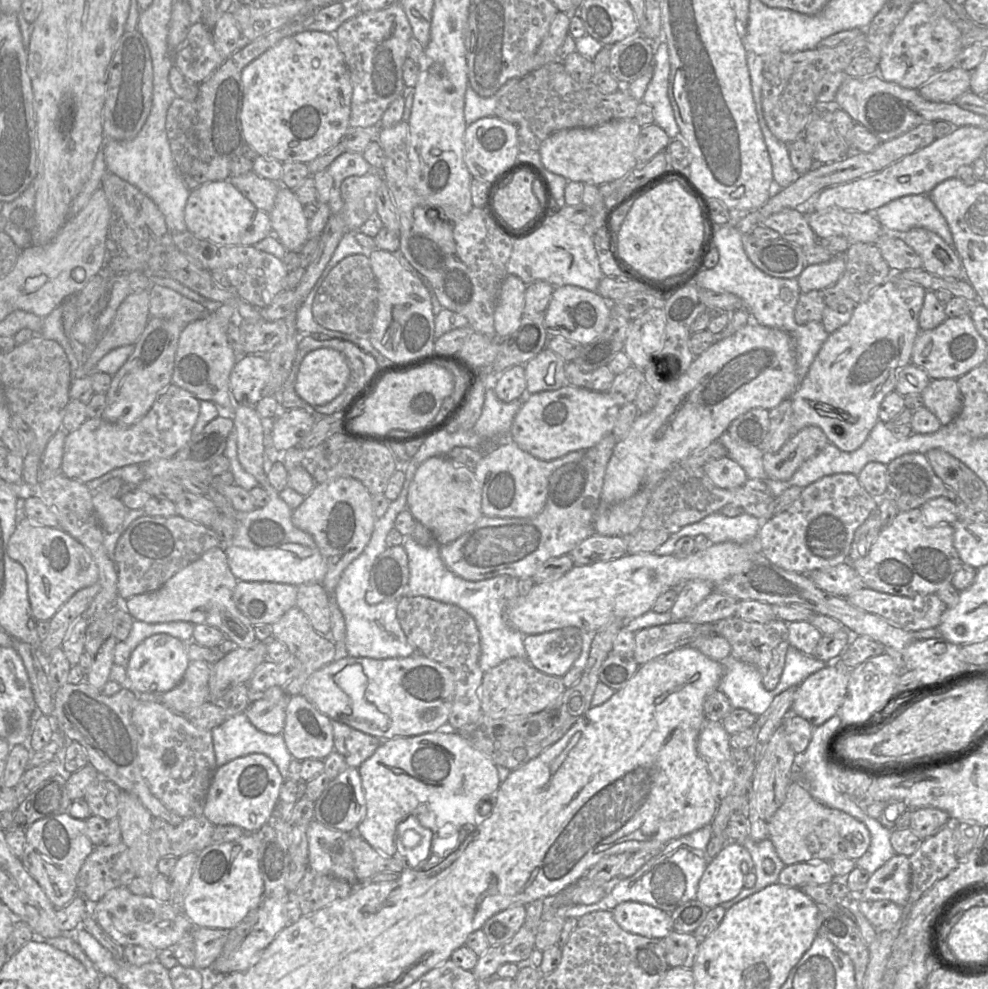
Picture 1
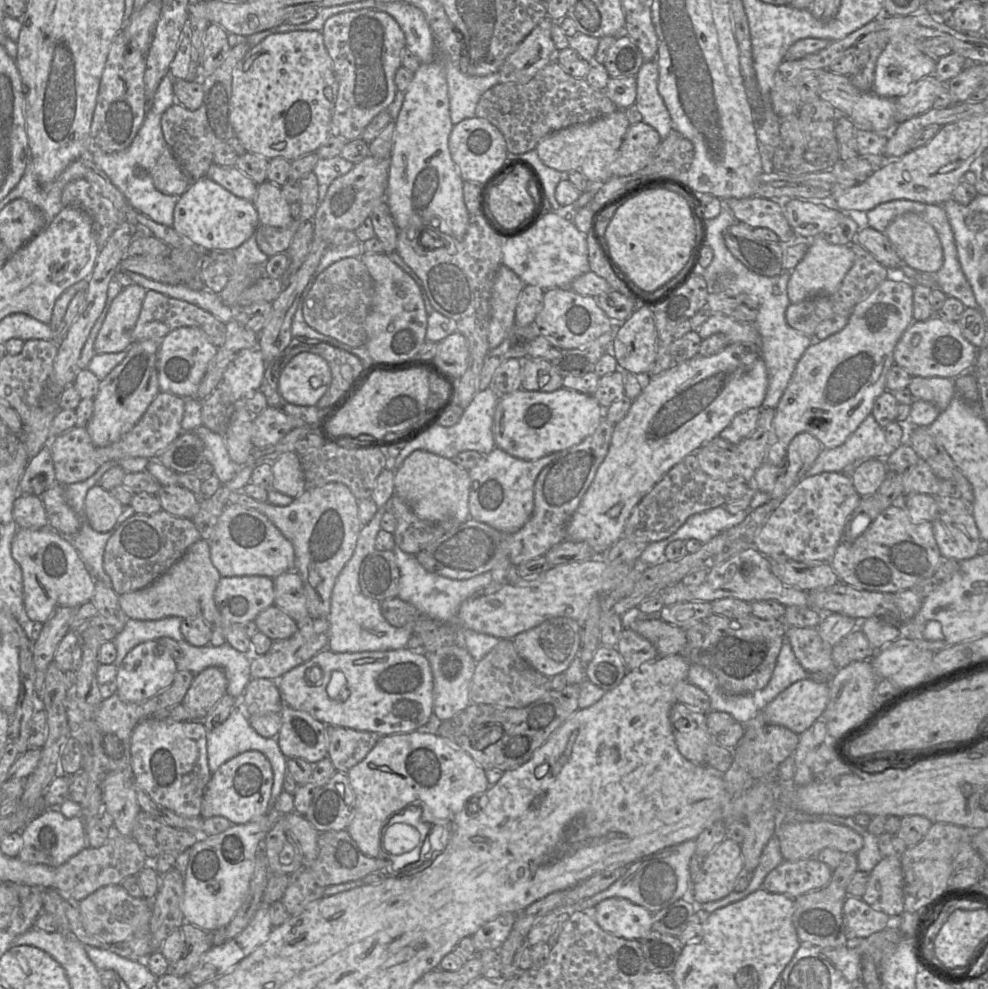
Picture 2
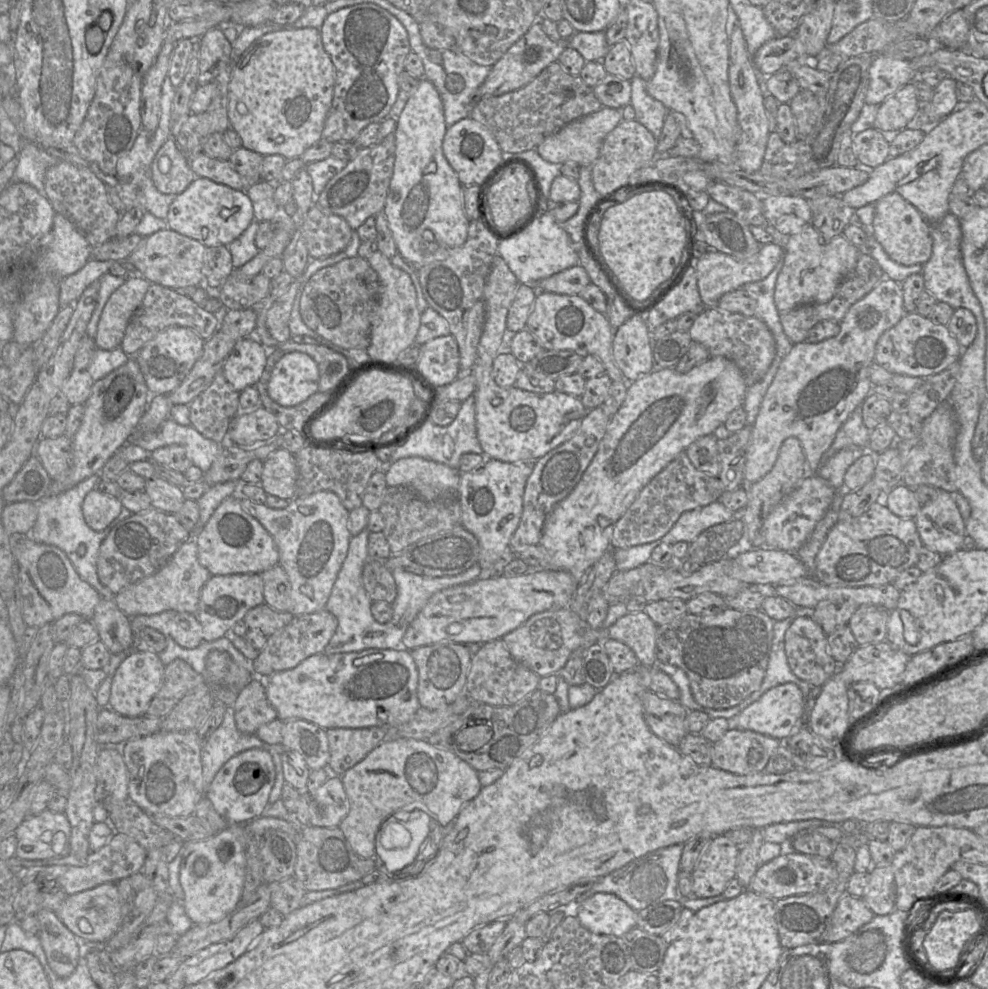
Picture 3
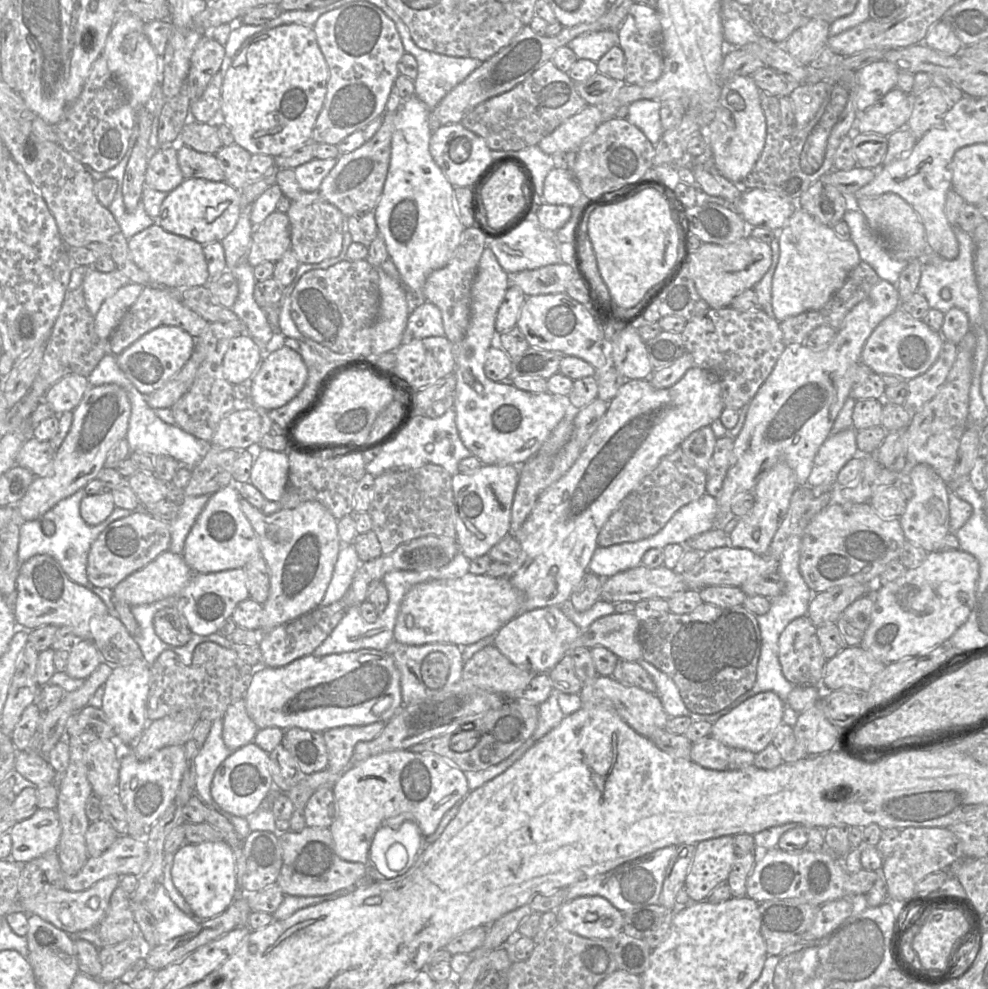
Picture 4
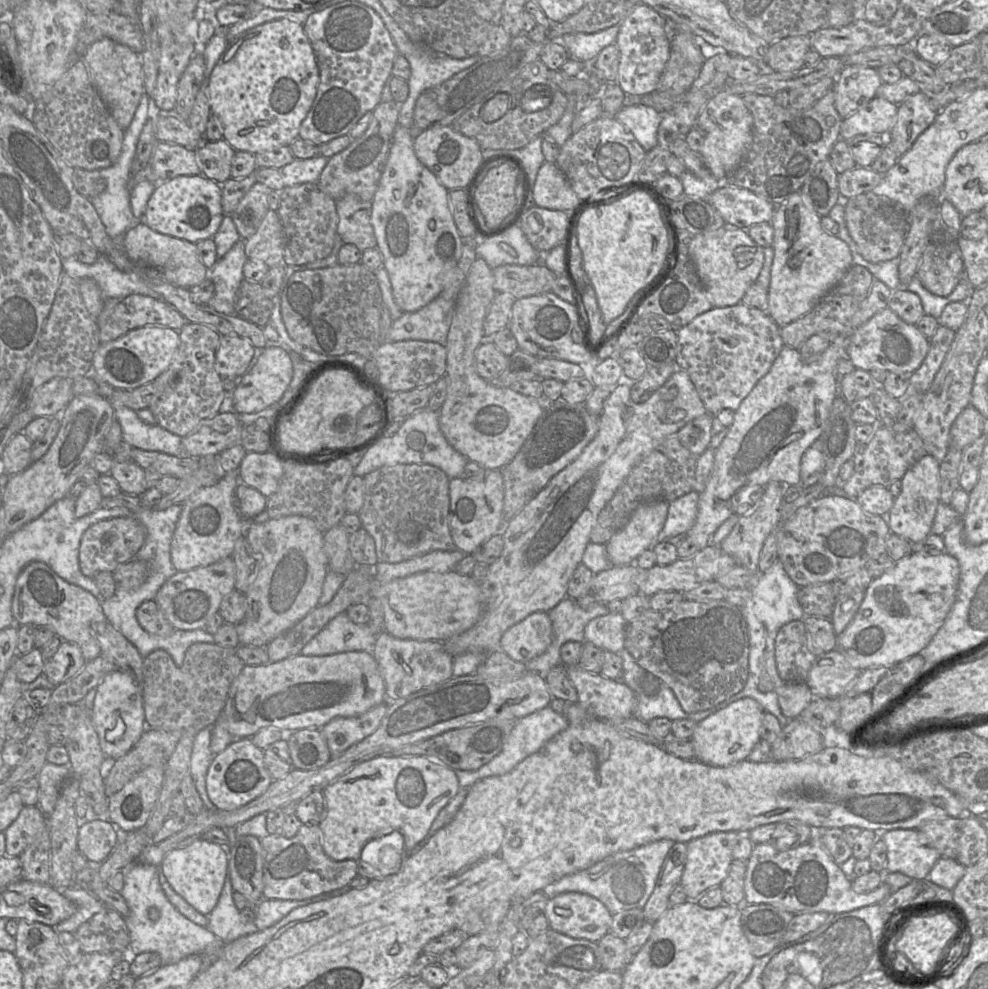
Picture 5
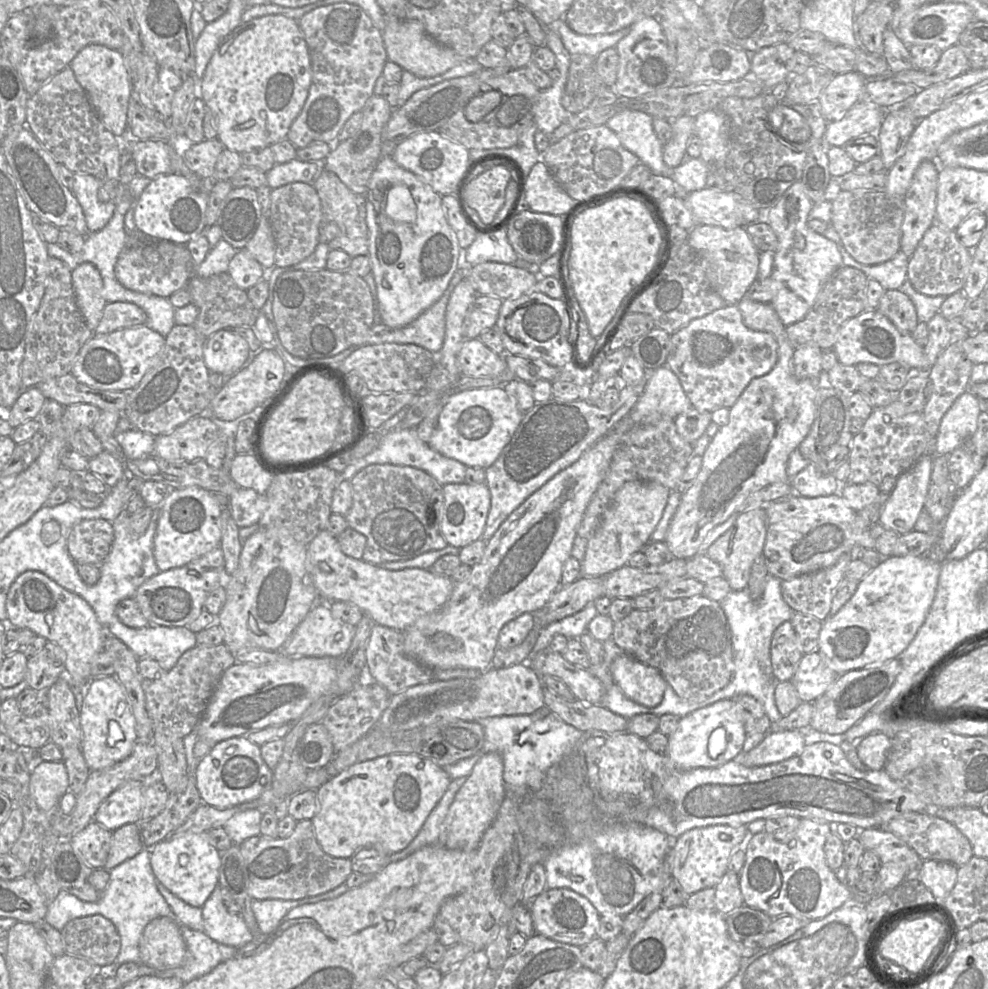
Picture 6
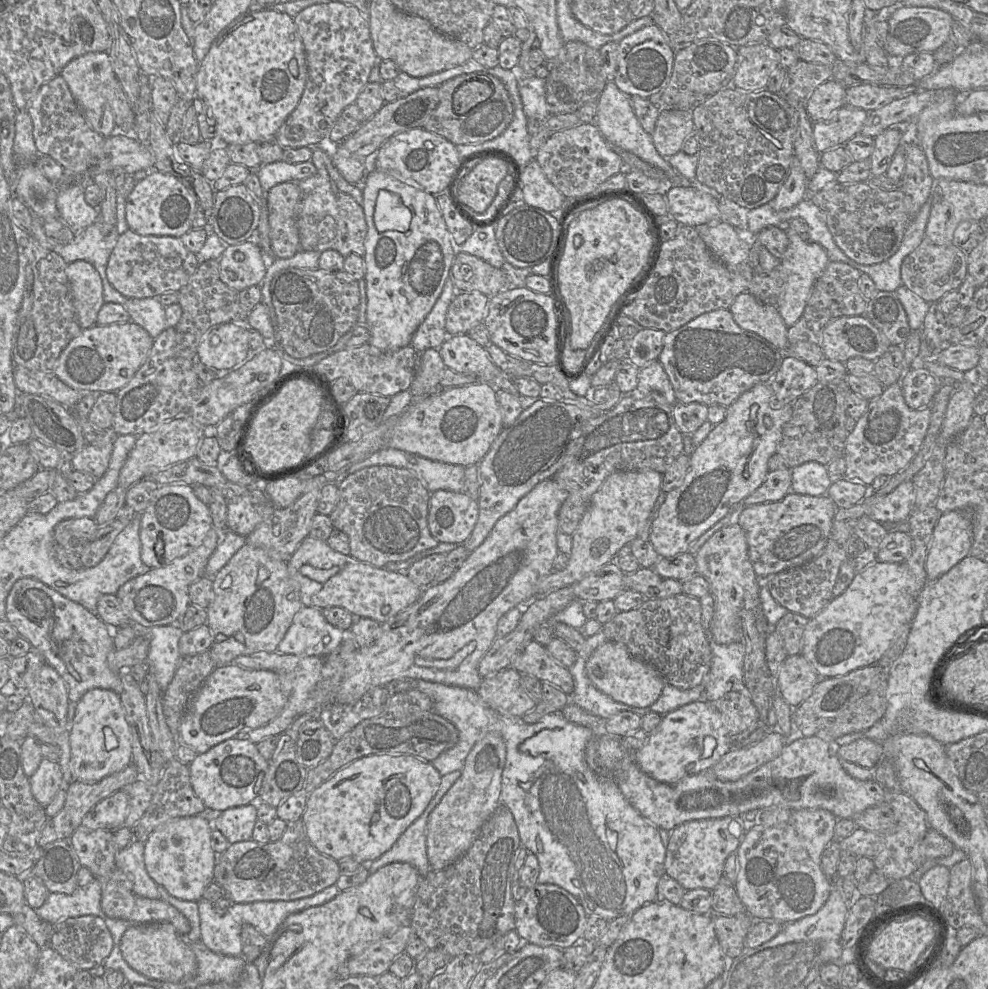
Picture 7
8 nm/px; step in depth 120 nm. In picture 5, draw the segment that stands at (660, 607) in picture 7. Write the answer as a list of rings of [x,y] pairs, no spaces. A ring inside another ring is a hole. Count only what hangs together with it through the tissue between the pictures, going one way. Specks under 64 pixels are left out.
[[[683,600],[669,610],[648,610],[627,622],[624,648],[647,672],[671,688],[684,711],[710,709],[746,685],[750,636],[742,608],[726,600]]]

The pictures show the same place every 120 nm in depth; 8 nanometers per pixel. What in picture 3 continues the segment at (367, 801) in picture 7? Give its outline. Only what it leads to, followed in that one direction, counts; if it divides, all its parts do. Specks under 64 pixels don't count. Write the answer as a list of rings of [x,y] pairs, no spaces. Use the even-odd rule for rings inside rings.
[[[387,738],[362,761],[347,770],[341,781],[349,801],[349,812],[339,824],[353,851],[364,859],[374,859],[377,834],[384,822],[393,820],[397,811],[424,811],[434,822],[445,827],[456,819],[461,809],[481,791],[478,773],[452,752],[434,747],[426,740]]]

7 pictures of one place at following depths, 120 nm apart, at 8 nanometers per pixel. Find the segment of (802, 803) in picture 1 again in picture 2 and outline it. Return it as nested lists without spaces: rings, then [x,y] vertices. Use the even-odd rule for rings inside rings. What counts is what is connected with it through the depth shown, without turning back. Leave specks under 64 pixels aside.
[[[829,821],[784,822],[776,837],[786,861],[815,858],[824,848],[856,854],[863,846],[863,837],[855,830]]]

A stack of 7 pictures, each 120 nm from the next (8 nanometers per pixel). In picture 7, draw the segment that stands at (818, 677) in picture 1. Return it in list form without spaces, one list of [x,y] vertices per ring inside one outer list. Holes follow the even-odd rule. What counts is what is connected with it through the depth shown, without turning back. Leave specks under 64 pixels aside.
[[[695,701],[663,715],[659,726],[641,749],[633,751],[635,763],[655,780],[676,783],[686,776],[709,771],[729,750],[734,739],[719,712],[706,701]]]

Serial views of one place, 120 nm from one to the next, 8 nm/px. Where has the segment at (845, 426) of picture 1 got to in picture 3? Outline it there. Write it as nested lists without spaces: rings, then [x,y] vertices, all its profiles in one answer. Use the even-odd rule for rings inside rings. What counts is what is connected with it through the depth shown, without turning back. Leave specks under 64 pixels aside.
[[[889,278],[880,281],[869,293],[854,303],[840,324],[839,333],[818,343],[807,340],[796,343],[779,365],[754,422],[744,469],[744,484],[752,484],[769,473],[778,457],[782,443],[788,437],[797,438],[807,461],[807,476],[817,473],[822,465],[822,457],[830,448],[835,435],[848,416],[857,406],[861,406],[871,393],[870,367],[875,358],[876,344],[880,336],[895,326],[905,314],[901,284]]]

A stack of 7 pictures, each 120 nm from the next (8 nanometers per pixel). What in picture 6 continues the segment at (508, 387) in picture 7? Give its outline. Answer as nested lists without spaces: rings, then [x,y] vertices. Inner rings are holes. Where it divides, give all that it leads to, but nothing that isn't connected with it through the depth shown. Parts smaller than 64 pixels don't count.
[[[479,338],[466,339],[458,353],[462,375],[471,377],[495,376],[507,369],[504,355],[489,349]]]

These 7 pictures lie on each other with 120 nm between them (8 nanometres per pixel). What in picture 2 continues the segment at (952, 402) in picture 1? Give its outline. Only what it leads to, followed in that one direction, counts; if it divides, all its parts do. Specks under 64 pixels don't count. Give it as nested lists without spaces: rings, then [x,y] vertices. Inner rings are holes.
[[[912,377],[908,390],[915,400],[934,404],[939,411],[945,410],[956,395],[954,379],[942,377]]]

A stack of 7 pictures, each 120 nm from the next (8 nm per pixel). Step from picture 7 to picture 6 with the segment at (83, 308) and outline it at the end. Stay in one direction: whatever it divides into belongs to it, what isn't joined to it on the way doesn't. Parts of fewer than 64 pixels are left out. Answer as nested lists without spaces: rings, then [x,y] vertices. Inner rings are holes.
[[[89,262],[71,271],[76,304],[88,328],[95,331],[107,304],[103,297],[103,279],[97,267]]]

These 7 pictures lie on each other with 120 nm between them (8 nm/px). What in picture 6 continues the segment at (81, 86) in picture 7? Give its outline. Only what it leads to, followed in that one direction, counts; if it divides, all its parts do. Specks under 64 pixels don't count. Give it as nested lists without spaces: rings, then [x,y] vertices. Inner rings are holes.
[[[91,44],[74,57],[69,67],[87,93],[92,107],[106,129],[120,138],[128,127],[127,111],[133,94],[133,85],[121,51],[100,44]]]

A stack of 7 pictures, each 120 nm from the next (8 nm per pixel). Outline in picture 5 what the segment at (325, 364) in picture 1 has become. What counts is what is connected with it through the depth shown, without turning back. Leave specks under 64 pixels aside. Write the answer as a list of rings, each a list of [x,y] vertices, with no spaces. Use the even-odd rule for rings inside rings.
[[[279,347],[265,348],[261,353],[256,365],[248,370],[239,380],[233,394],[234,411],[231,413],[245,414],[260,412],[276,404],[284,394],[293,377],[292,360],[288,353]]]

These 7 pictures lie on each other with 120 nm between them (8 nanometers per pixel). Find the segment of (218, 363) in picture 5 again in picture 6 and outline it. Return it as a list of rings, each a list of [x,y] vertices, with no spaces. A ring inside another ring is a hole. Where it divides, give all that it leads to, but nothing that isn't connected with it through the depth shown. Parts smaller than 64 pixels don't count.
[[[222,329],[206,339],[203,358],[211,372],[224,377],[238,373],[250,353],[247,341],[233,329]]]

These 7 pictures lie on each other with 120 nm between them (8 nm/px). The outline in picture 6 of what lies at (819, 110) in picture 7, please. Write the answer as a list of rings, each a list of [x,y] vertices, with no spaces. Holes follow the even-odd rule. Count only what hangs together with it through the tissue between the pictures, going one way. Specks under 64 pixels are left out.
[[[857,71],[836,74],[822,90],[817,103],[827,122],[840,119],[861,100],[867,79]]]

